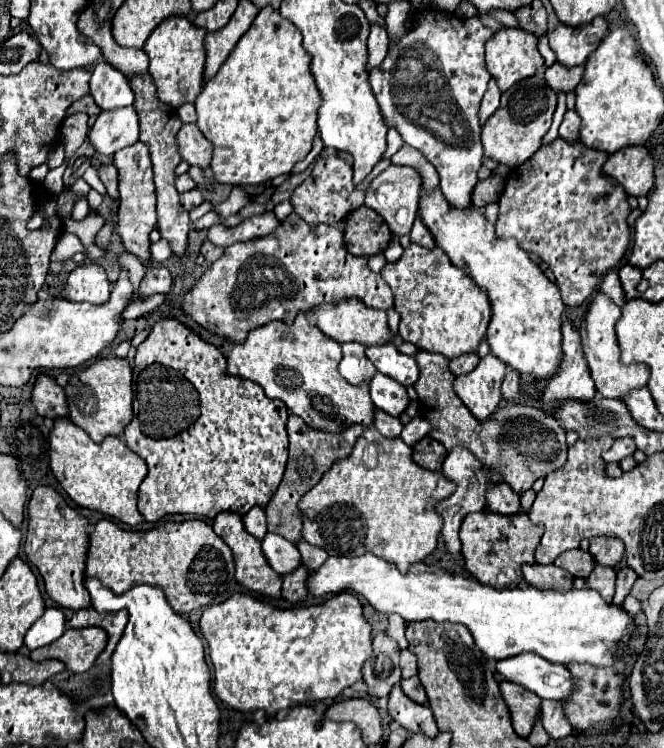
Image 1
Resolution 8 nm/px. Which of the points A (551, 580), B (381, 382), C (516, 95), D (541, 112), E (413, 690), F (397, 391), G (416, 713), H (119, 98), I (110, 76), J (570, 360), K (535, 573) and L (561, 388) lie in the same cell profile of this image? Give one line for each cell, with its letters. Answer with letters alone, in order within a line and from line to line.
A K
B F
C D
E
G
H I
J L

